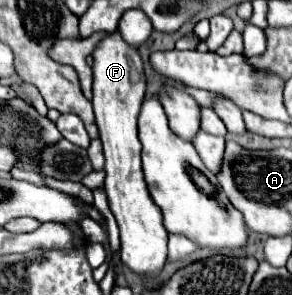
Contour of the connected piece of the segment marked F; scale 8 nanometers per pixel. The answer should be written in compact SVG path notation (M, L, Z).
M117 31L97 45L93 59L93 109L107 161L105 191L121 231L121 261L141 277L157 277L167 263L167 229L163 227L159 207L149 197L141 171L137 117L145 95L143 61L137 49L127 45Z

